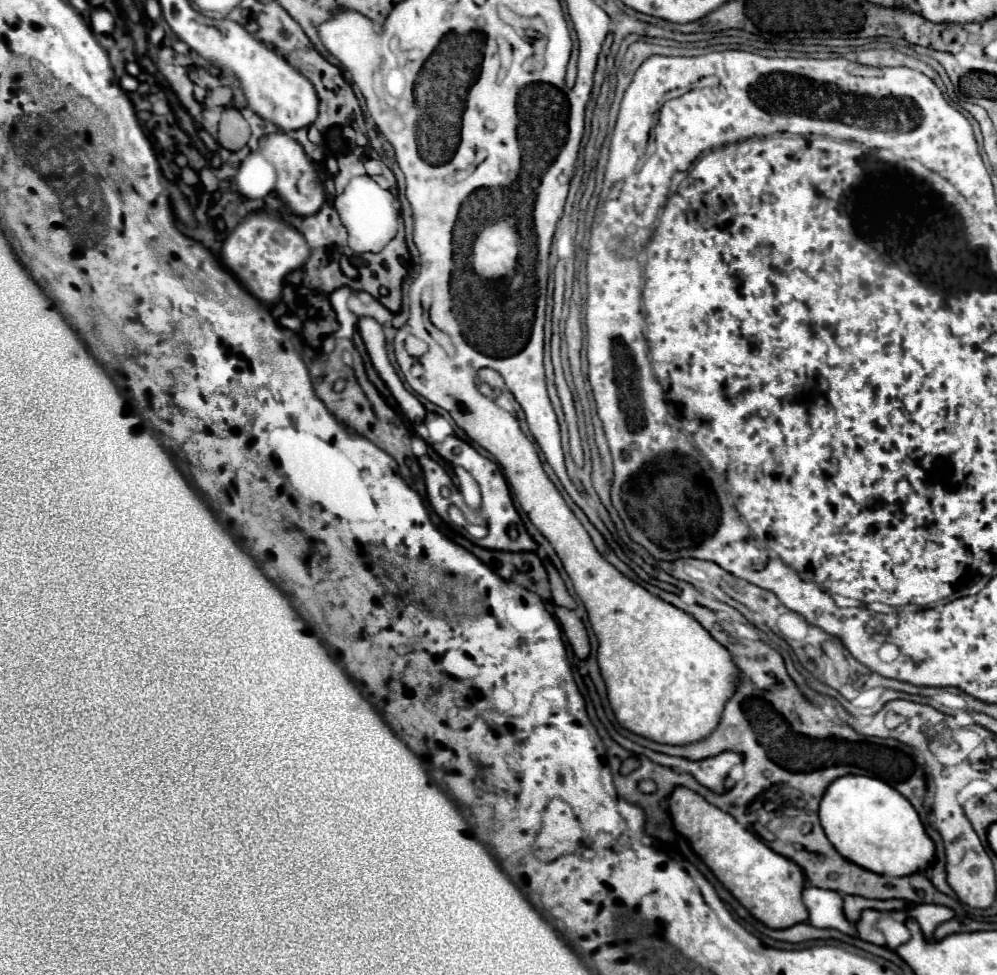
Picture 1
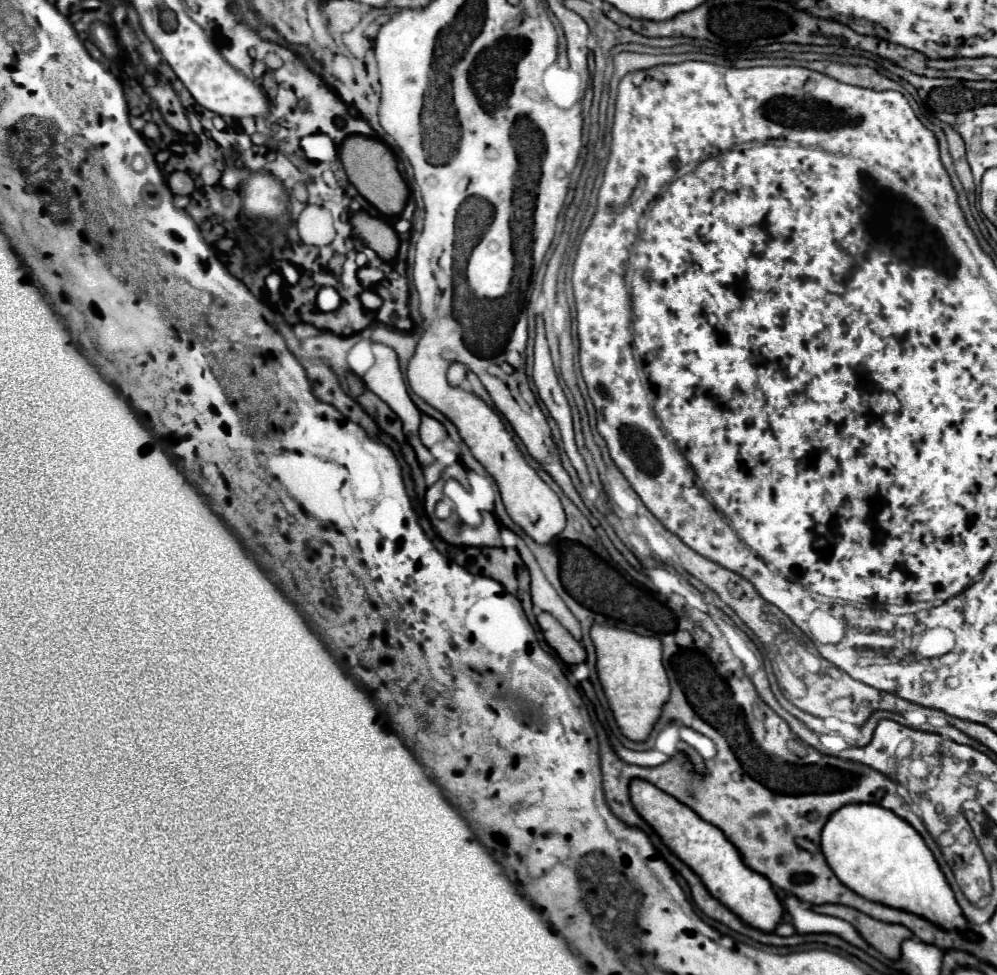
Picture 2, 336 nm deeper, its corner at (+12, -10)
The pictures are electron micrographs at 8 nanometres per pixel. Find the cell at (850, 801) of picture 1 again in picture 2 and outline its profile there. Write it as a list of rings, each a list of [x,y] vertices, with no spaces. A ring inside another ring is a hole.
[[[848,804],[826,822],[820,848],[838,880],[862,898],[908,910],[944,930],[956,930],[968,940],[978,940],[978,934],[968,926],[952,888],[934,860],[934,854],[928,850],[922,836],[910,828],[906,820],[894,816],[894,812],[878,804]]]

